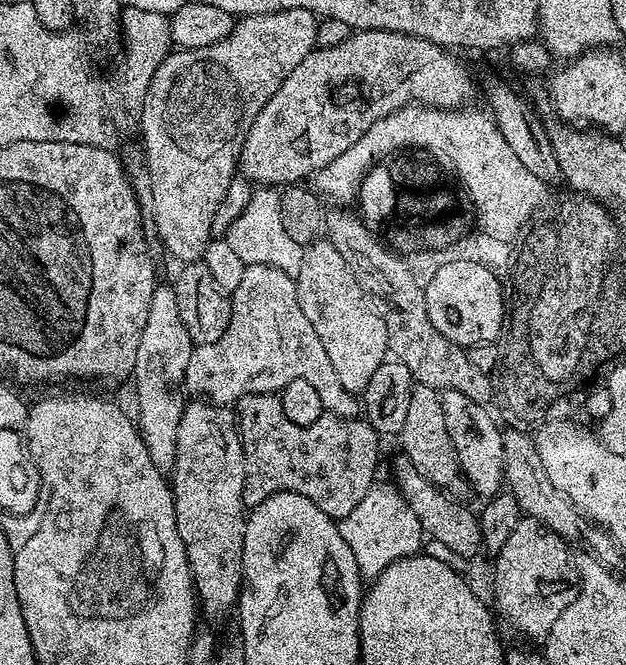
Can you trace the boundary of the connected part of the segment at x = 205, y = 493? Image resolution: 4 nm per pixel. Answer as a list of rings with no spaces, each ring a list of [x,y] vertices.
[[[192,398],[184,405],[184,413],[178,422],[178,446],[176,464],[170,473],[170,487],[176,507],[178,534],[186,546],[186,558],[192,571],[199,605],[210,616],[220,616],[237,605],[244,582],[242,546],[244,545],[244,451],[240,441],[240,425],[231,407]]]

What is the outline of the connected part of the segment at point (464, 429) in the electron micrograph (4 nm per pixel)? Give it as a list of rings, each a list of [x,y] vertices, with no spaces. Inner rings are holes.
[[[445,391],[440,401],[442,402],[442,414],[446,414],[446,430],[450,430],[450,442],[454,442],[458,462],[462,466],[471,491],[481,492],[484,498],[497,495],[506,480],[505,433],[497,417],[489,409],[478,406],[478,402],[474,402],[461,392]]]

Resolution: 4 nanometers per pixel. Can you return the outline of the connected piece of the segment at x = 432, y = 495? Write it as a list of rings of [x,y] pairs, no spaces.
[[[397,455],[395,487],[400,489],[404,500],[418,514],[418,522],[422,526],[425,537],[437,540],[444,548],[457,552],[460,556],[472,556],[481,551],[480,522],[475,511],[464,505],[459,499],[453,498],[440,488],[435,488],[429,480],[422,478],[407,456]]]

